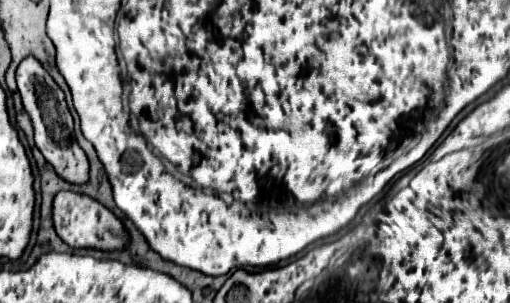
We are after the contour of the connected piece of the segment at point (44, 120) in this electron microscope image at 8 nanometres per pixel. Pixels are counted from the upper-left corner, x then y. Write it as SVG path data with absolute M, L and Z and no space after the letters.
M26 58L20 62L16 70L16 82L18 90L22 94L22 102L26 112L32 118L34 124L34 140L38 150L44 154L44 158L52 164L56 174L70 182L70 184L86 184L88 180L88 156L78 146L74 136L74 118L68 110L66 98L62 88L54 82L54 78L42 68L42 64L36 58Z

